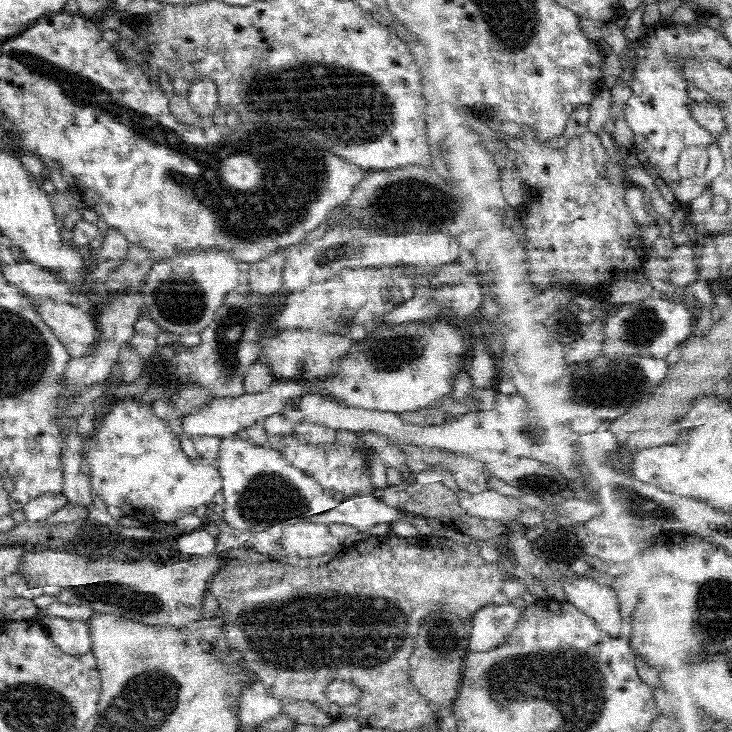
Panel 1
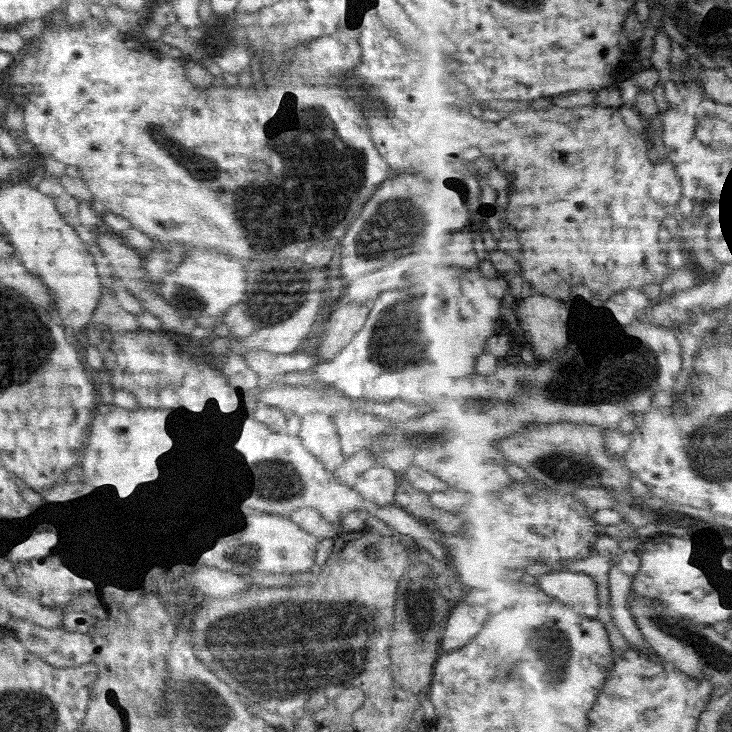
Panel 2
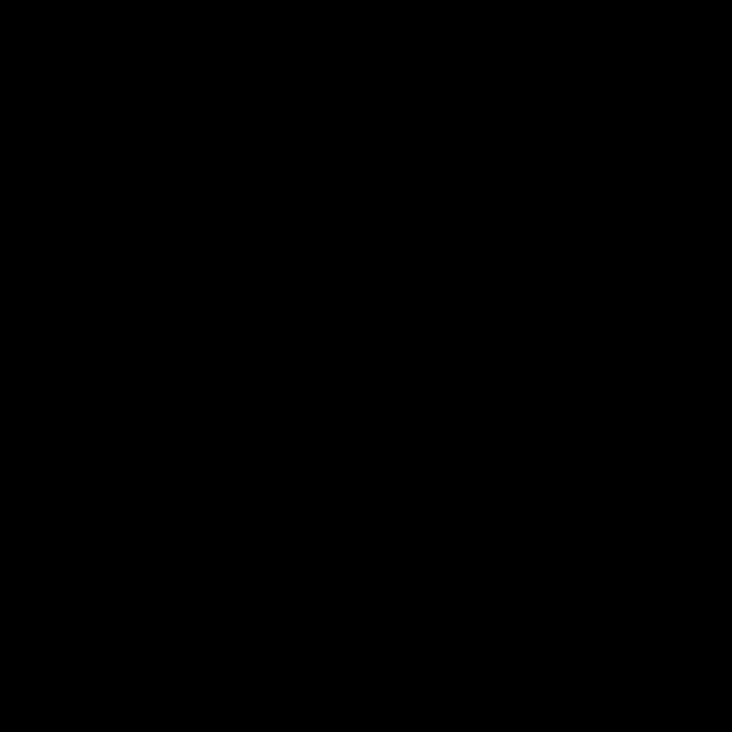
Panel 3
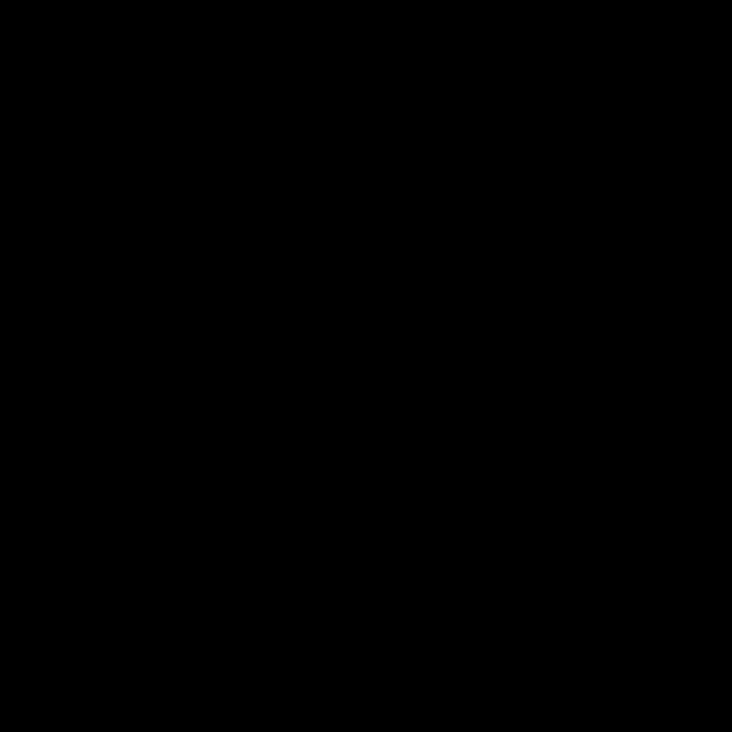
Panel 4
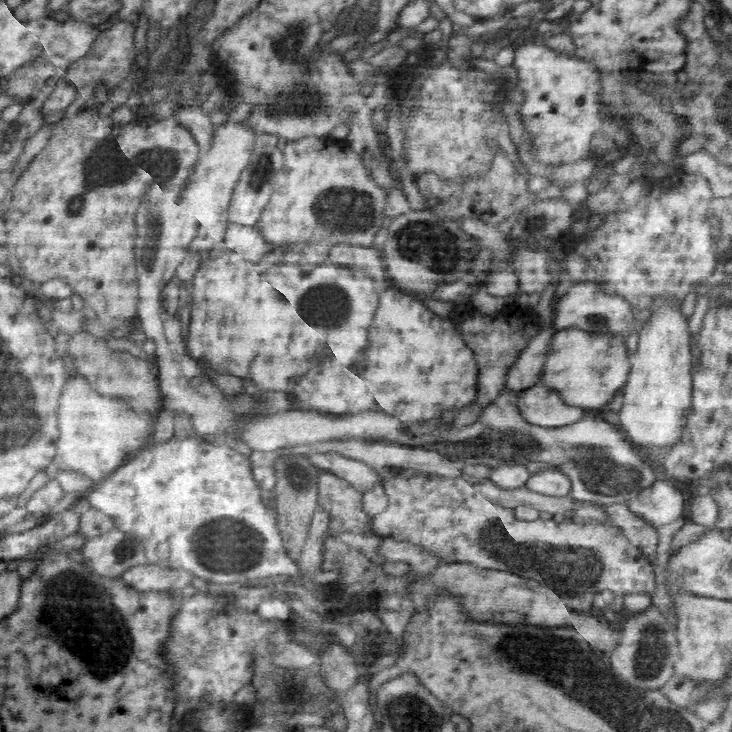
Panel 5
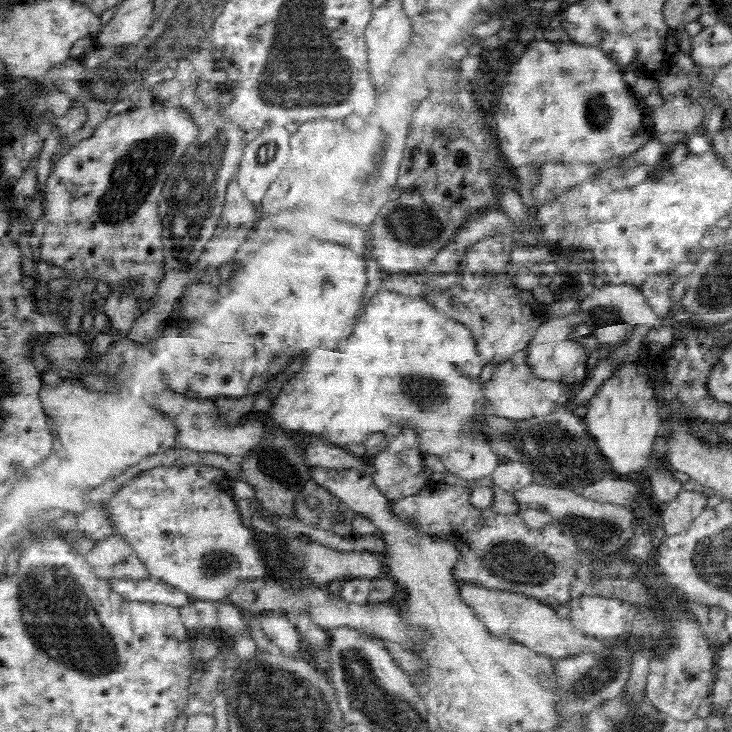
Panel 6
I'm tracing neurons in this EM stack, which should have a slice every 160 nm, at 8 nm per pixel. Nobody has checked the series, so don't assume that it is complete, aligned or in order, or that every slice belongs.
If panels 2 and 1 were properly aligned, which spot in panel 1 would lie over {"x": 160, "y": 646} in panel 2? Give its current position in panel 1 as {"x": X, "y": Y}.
{"x": 177, "y": 629}

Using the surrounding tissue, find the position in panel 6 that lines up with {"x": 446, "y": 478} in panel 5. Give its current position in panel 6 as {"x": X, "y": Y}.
{"x": 435, "y": 498}

